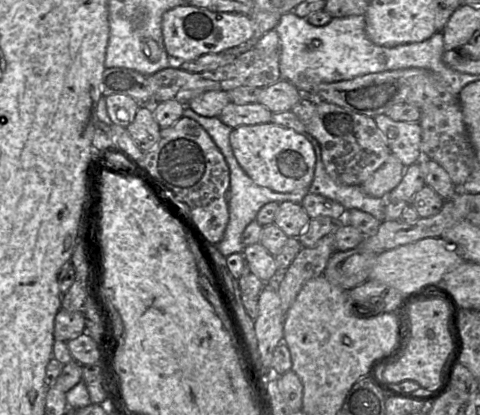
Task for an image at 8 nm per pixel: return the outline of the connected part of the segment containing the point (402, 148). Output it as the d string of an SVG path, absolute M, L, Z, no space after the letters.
M385 114L376 115L373 119L385 136L385 142L391 153L405 167L409 167L423 158L419 123L394 121Z

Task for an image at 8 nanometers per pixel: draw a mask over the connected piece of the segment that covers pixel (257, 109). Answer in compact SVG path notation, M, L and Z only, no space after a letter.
M229 103L218 119L232 129L242 125L271 123L272 112L260 103L237 105Z

